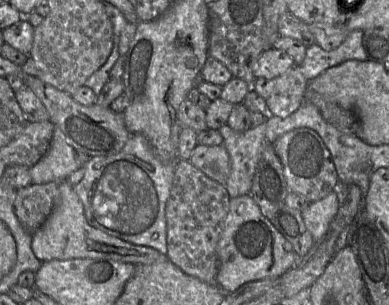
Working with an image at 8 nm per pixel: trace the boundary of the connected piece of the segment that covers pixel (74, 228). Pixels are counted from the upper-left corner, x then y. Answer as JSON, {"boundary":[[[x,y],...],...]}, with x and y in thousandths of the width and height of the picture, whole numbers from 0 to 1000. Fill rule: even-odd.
{"boundary":[[[172,593],[152,597],[144,669],[116,728],[85,764],[80,813],[105,859],[193,846],[280,846],[339,866],[398,866],[434,852],[406,820],[350,803],[237,744],[221,721],[208,656]]]}

